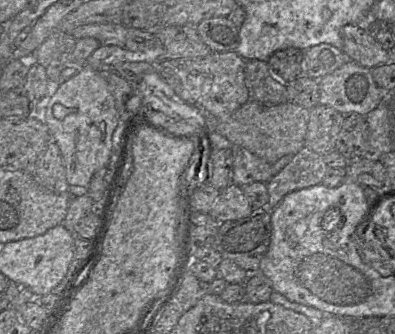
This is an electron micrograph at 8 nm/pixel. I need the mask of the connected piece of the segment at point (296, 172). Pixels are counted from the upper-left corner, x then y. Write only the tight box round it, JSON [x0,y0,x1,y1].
[267,146,327,209]

